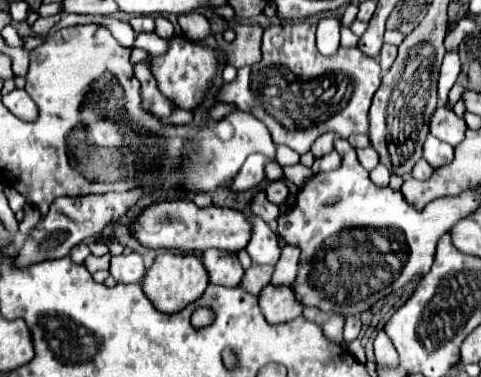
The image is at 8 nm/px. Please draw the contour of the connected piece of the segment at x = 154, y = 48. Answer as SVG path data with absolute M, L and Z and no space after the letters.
M152 32L152 36L140 36L140 34L138 34L138 36L136 36L134 46L144 48L150 56L164 56L164 54L168 52L170 42L168 42L168 40L164 40L164 38L158 38L158 36L156 36L156 32Z

